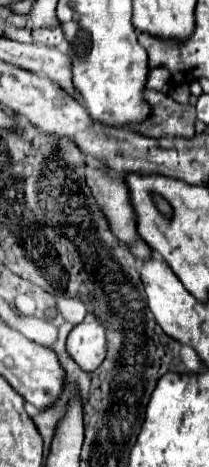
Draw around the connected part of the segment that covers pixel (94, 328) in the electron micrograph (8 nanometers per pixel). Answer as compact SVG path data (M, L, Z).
M88 312L70 332L66 348L82 370L94 372L106 358L106 330L100 320Z

